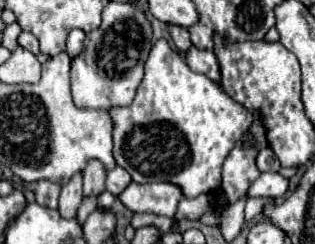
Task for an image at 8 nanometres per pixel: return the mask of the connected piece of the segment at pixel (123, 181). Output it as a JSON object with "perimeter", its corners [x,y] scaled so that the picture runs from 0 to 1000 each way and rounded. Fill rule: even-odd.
{"perimeter":[[[368,684],[356,701],[343,701],[343,725],[337,725],[337,783],[349,783],[356,799],[381,799],[406,758],[419,750],[419,725],[400,693],[387,684]]]}

